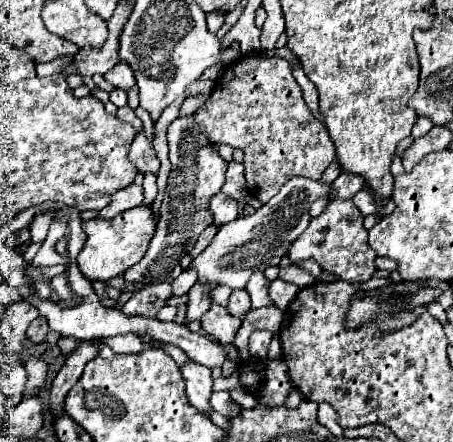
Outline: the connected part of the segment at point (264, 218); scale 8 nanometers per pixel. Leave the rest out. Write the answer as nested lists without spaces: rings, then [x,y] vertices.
[[[295,176],[281,186],[277,196],[267,204],[257,208],[249,216],[235,218],[229,224],[223,224],[213,238],[213,242],[189,264],[187,270],[195,270],[201,284],[217,284],[229,288],[245,288],[247,280],[255,272],[263,272],[267,266],[279,266],[281,258],[287,254],[291,244],[303,234],[309,226],[309,206],[319,196],[329,196],[331,186],[321,184],[319,180],[309,180]]]

